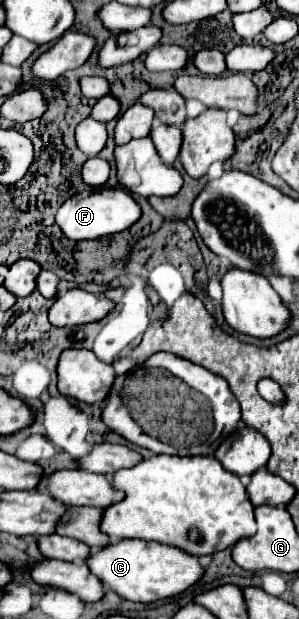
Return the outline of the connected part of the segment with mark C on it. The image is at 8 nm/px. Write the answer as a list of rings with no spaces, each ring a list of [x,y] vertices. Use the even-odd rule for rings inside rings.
[[[121,540],[95,552],[87,558],[87,564],[93,574],[99,574],[99,580],[105,588],[121,594],[131,602],[157,602],[171,596],[179,596],[205,574],[205,568],[199,564],[197,556],[191,556],[175,546],[161,542],[143,542],[143,540]]]

